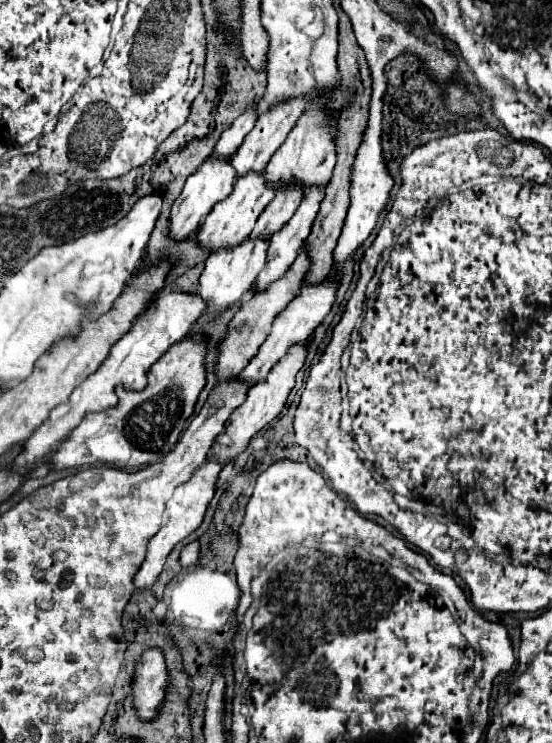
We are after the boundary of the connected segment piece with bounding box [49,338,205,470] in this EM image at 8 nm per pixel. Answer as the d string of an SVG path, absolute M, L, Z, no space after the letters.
M185 338L173 344L173 348L169 348L169 352L151 366L145 390L123 392L115 408L87 414L81 420L81 424L69 434L67 440L61 442L61 446L53 454L53 460L49 462L51 470L79 468L97 462L111 464L115 468L135 468L163 460L163 456L169 454L179 442L185 420L193 414L197 396L205 386L203 362L203 340Z

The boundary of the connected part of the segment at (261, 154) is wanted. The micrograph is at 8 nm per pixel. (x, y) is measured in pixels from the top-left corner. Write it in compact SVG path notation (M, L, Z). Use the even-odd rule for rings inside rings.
M295 98L291 102L283 102L283 104L277 104L275 108L269 108L265 114L261 114L257 118L255 128L249 132L249 136L245 136L239 152L231 160L231 166L237 172L237 178L247 176L249 172L257 172L257 174L263 172L263 168L267 166L267 162L271 160L271 156L279 150L279 146L285 142L285 138L289 136L289 132L295 128L295 122L305 112L305 108L307 108L307 100L305 98Z

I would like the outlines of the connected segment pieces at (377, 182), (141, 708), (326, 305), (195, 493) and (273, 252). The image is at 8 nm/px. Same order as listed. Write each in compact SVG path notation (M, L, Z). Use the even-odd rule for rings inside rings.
M365 136L357 148L357 154L355 154L355 160L353 160L353 166L349 170L349 178L351 178L351 186L349 186L349 194L351 194L351 206L349 206L349 212L347 212L347 218L345 218L345 226L343 226L343 232L337 240L337 248L333 250L333 256L337 262L345 262L347 256L351 256L359 244L363 244L371 230L375 228L377 224L377 218L379 218L379 212L385 208L387 204L387 198L389 198L389 190L391 190L391 184L389 184L389 172L377 172L377 156L365 156Z
M149 648L137 664L133 694L139 718L153 718L167 688L167 670L161 650Z
M325 280L323 284L319 286L309 286L309 288L303 288L291 302L289 306L277 316L277 320L273 322L273 330L269 334L269 338L263 342L261 350L257 352L257 356L251 358L251 362L247 364L247 368L239 374L239 382L243 382L247 388L253 388L255 384L263 382L267 378L267 374L271 372L271 368L289 352L291 346L295 344L307 344L309 336L313 334L313 330L323 322L323 318L329 314L331 310L331 304L335 300L335 294L337 294L337 288L339 288L339 282L331 284L329 280Z
M207 460L205 464L199 466L197 472L193 472L193 476L191 476L185 484L181 484L181 486L175 490L175 494L171 496L171 500L169 500L167 506L165 506L163 524L161 524L159 532L149 540L149 544L147 544L147 556L145 556L141 568L137 570L135 578L133 578L135 592L151 588L151 586L157 582L157 578L159 578L163 566L165 566L165 560L167 560L169 552L175 548L175 544L179 544L179 542L185 540L193 530L199 528L199 524L203 522L203 516L205 516L205 508L207 508L209 500L213 498L219 472L221 472L221 464L215 464L215 460Z
M313 188L313 192L307 192L285 228L277 232L277 236L271 236L267 264L261 270L261 276L257 276L255 294L265 292L269 284L277 282L291 268L301 250L301 240L305 240L305 236L309 236L311 232L311 224L321 204L321 196L325 196L325 192L317 192L317 188Z

